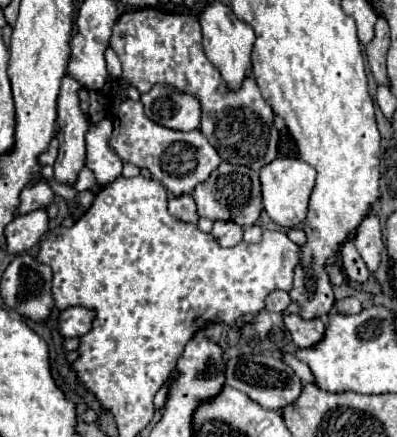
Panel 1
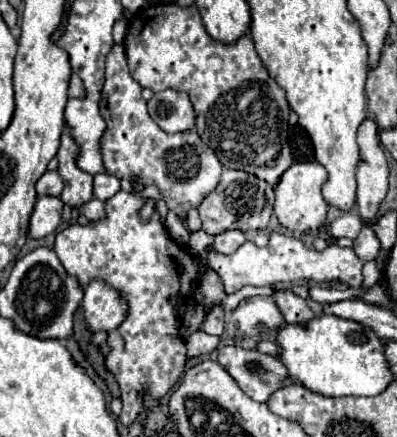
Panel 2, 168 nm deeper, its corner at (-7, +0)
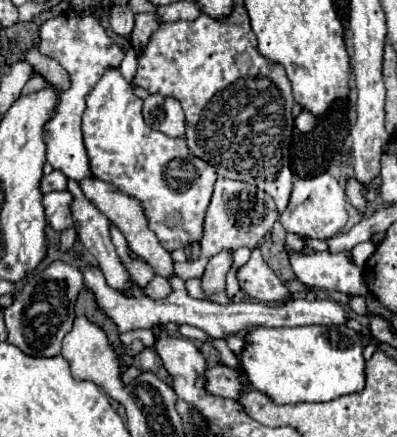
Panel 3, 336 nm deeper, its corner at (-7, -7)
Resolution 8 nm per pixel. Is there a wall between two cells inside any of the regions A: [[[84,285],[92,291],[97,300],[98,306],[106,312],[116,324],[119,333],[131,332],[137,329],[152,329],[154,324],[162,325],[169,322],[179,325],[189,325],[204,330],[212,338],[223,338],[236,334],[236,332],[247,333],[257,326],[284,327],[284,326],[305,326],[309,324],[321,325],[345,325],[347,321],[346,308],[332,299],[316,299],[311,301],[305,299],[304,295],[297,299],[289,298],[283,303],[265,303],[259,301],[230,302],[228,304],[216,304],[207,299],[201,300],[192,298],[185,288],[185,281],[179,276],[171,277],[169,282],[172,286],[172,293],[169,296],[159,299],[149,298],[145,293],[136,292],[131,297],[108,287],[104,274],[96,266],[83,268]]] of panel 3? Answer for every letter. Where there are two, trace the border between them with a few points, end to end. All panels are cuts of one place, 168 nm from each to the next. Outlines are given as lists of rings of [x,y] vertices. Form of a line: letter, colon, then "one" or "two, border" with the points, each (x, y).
A: one

